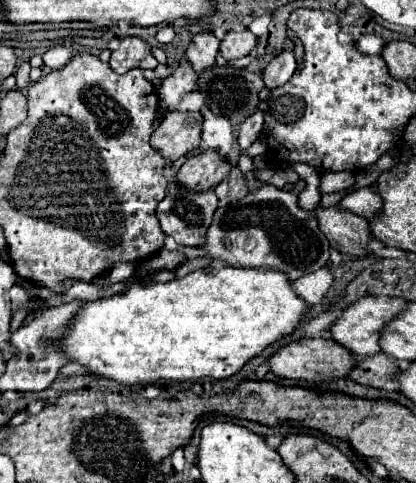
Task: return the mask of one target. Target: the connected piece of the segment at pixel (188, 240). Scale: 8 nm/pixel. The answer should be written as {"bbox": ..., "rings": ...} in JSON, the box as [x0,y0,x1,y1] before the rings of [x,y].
{"bbox":[158,181,218,247],"rings":[[[174,181],[168,183],[168,193],[166,197],[160,201],[158,205],[158,219],[160,219],[160,227],[166,235],[174,237],[174,241],[178,245],[184,247],[202,247],[206,243],[206,231],[212,223],[212,215],[216,211],[218,199],[214,197],[214,191],[208,193],[186,193],[186,189],[176,187]]]}

